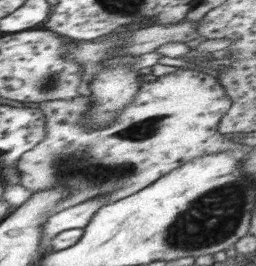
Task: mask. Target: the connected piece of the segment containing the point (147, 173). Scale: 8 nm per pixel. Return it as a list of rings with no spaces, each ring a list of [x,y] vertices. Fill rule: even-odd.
[[[182,68],[158,78],[150,85],[142,81],[140,92],[134,95],[133,102],[117,115],[118,119],[114,125],[110,125],[108,129],[105,127],[102,131],[94,131],[94,129],[88,131],[89,127],[82,125],[82,115],[89,113],[88,107],[93,106],[93,101],[89,98],[92,92],[87,86],[83,89],[84,91],[80,91],[74,99],[55,99],[38,103],[38,107],[46,115],[46,131],[48,131],[46,139],[22,154],[22,157],[17,160],[21,185],[32,193],[50,188],[64,188],[69,193],[65,199],[55,205],[53,213],[103,195],[107,195],[109,203],[118,201],[148,187],[191,159],[238,149],[235,143],[217,128],[218,122],[231,104],[219,79],[208,73]],[[146,101],[158,105],[146,105]],[[148,119],[156,121],[154,123],[156,129],[152,129],[148,137],[130,139],[130,137],[116,135]],[[106,137],[110,139],[104,141],[104,149],[96,149],[96,147],[86,149],[92,145],[92,139],[102,141]]]

